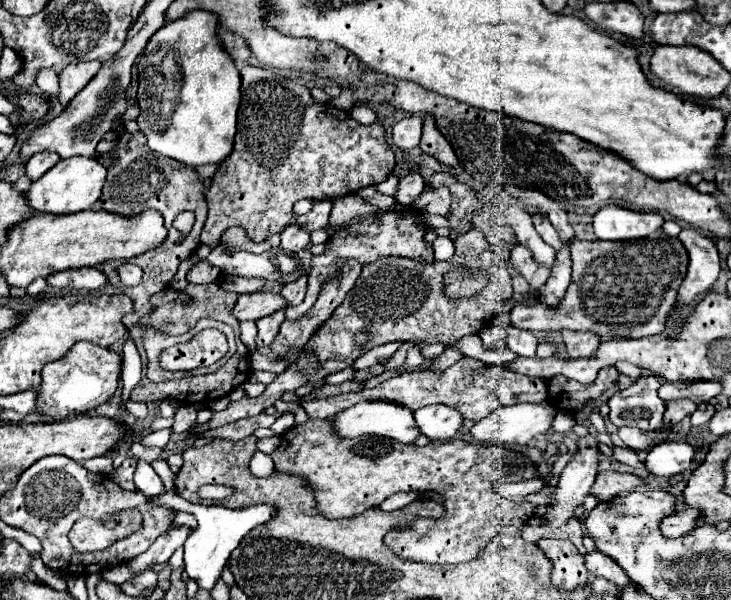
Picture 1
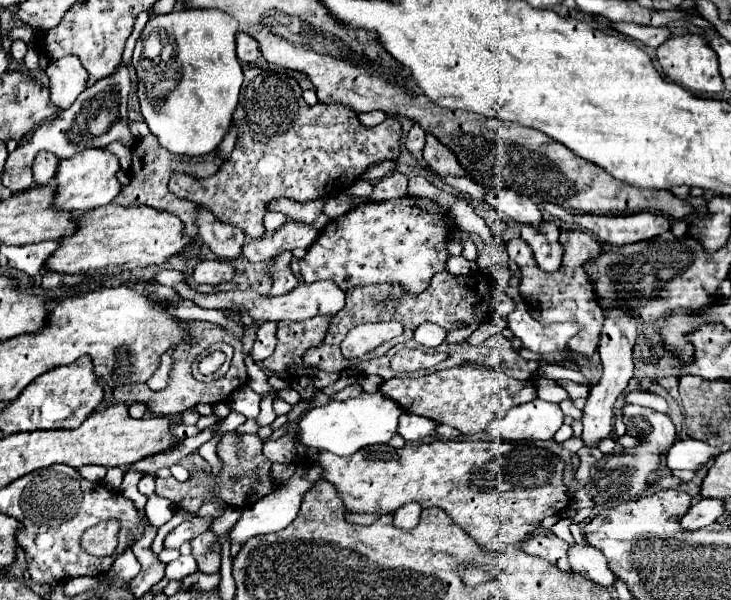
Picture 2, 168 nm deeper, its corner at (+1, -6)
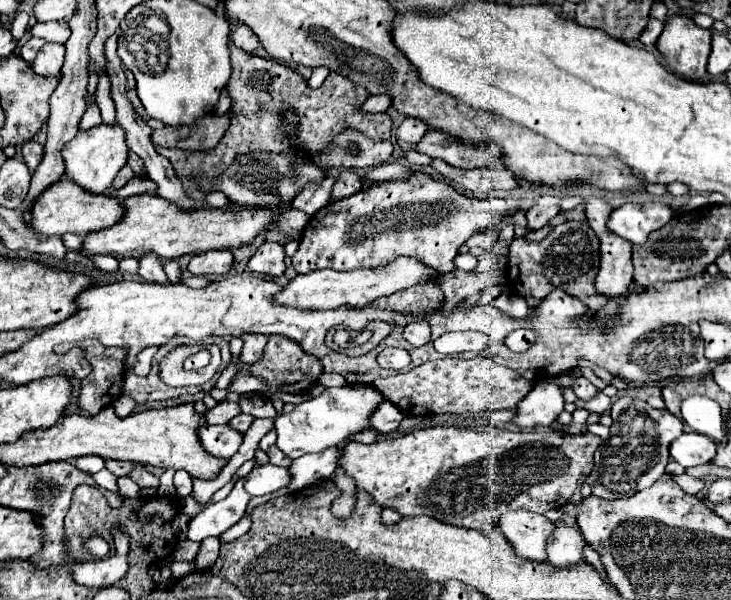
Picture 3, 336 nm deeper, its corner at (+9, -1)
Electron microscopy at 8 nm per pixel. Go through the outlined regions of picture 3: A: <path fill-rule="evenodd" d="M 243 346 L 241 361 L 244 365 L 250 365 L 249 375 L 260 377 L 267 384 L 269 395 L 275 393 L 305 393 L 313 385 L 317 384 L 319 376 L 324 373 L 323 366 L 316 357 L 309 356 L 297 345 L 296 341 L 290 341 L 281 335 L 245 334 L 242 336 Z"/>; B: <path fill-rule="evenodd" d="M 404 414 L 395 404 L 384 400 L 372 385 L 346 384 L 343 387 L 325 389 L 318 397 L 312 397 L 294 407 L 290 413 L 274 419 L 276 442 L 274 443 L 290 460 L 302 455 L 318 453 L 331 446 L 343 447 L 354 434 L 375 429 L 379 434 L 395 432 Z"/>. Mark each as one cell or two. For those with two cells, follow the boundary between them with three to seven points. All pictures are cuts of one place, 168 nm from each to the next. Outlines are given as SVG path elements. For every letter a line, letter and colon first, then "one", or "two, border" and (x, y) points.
A: two, border (268, 338), (263, 347), (261, 358), (250, 365)
B: two, border (384, 401), (370, 415), (370, 427)

